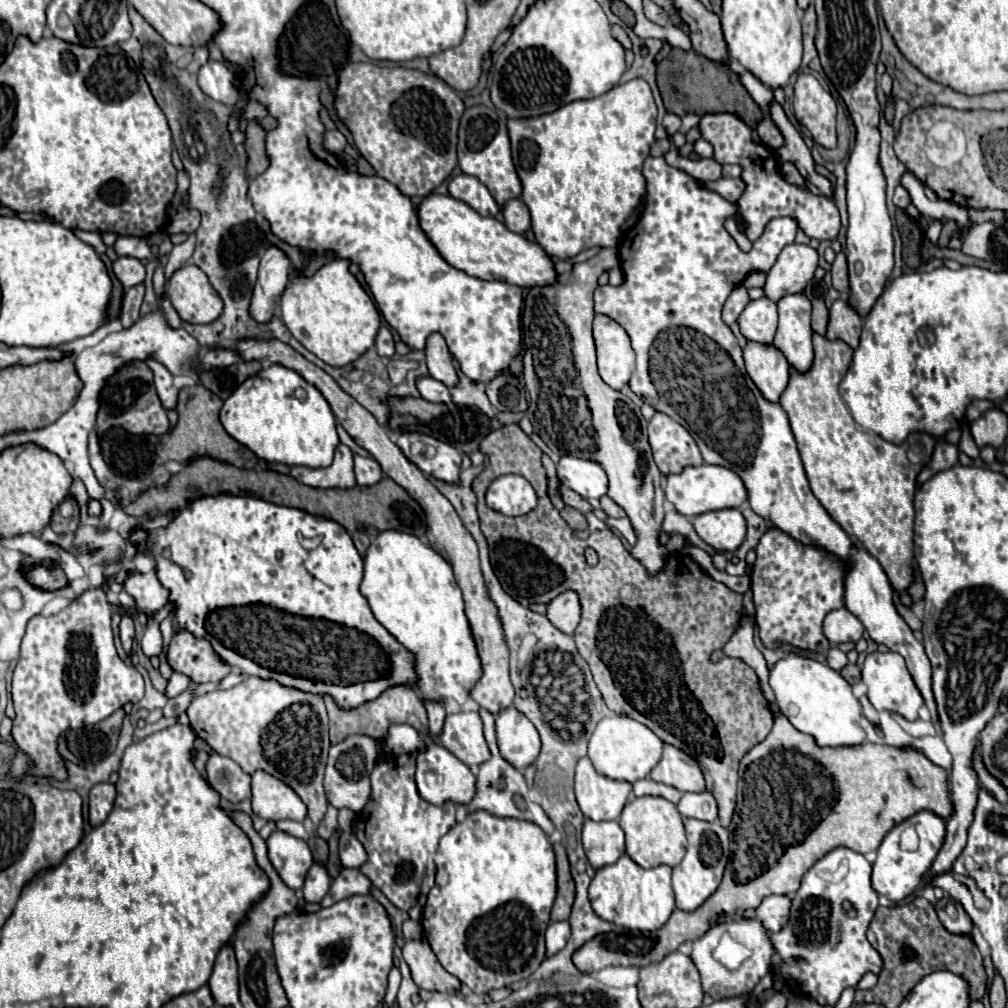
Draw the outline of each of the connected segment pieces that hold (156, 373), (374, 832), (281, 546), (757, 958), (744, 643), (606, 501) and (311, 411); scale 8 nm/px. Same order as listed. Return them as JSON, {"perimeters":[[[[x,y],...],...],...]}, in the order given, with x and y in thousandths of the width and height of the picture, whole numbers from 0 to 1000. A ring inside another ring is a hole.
{"perimeters":[[[[146,355],[146,363],[152,367],[152,377],[154,377],[154,385],[156,385],[156,391],[162,399],[164,405],[172,405],[174,403],[174,397],[176,397],[176,385],[172,383],[172,373],[168,371],[168,367],[158,361],[156,357],[152,355]]],[[[400,748],[400,750],[382,750],[380,756],[372,758],[372,764],[368,766],[368,780],[370,780],[370,788],[366,798],[362,800],[362,804],[354,810],[354,831],[358,833],[358,837],[364,843],[364,855],[356,861],[370,879],[374,879],[396,903],[406,903],[414,897],[414,889],[418,885],[418,875],[422,871],[422,865],[426,861],[430,861],[430,849],[434,845],[434,837],[436,831],[439,827],[445,825],[445,821],[451,817],[451,798],[443,796],[438,800],[432,798],[424,798],[412,780],[412,750],[410,748]]],[[[215,490],[193,494],[176,506],[166,524],[136,524],[132,530],[128,530],[128,538],[138,550],[152,552],[156,573],[162,583],[168,585],[174,623],[186,625],[193,633],[205,633],[201,619],[209,605],[265,599],[287,609],[322,613],[346,623],[354,623],[372,633],[388,653],[388,665],[382,673],[340,681],[291,673],[287,669],[265,665],[251,655],[213,639],[211,645],[221,659],[235,663],[239,669],[259,675],[275,675],[281,681],[297,683],[299,687],[309,687],[314,690],[328,690],[336,702],[354,702],[356,698],[372,694],[392,679],[414,681],[412,651],[408,651],[408,647],[404,647],[392,635],[392,631],[388,631],[372,615],[362,591],[356,587],[360,554],[354,548],[346,528],[332,516],[322,516],[320,512],[311,512],[297,504],[275,502],[255,492]],[[295,528],[320,528],[320,538],[313,546],[303,546],[295,536]]],[[[733,913],[727,917],[711,917],[688,935],[688,944],[686,944],[686,952],[695,966],[697,982],[707,992],[721,992],[721,990],[729,990],[729,988],[737,988],[737,986],[745,984],[751,978],[751,974],[761,966],[761,962],[765,958],[765,950],[767,950],[765,933],[763,933],[759,921],[755,919],[755,915],[751,915],[751,913]],[[719,927],[729,929],[729,933],[733,933],[735,937],[741,937],[741,940],[745,940],[745,948],[739,954],[735,954],[733,964],[721,964],[721,960],[717,960],[717,956],[709,954],[709,950],[705,948],[705,944],[710,941],[710,938],[713,938]]],[[[737,605],[737,613],[735,613],[729,629],[725,631],[725,635],[717,641],[717,647],[725,653],[735,653],[739,659],[743,659],[751,667],[755,685],[761,695],[766,697],[769,695],[769,689],[763,679],[763,663],[759,659],[757,649],[747,639],[747,623],[749,623],[747,613],[743,609],[739,609],[739,605]]],[[[598,492],[598,494],[596,494],[596,504],[600,506],[600,510],[602,510],[604,514],[618,514],[618,512],[620,512],[620,508],[618,508],[604,492]]],[[[269,361],[237,381],[219,405],[219,421],[227,433],[243,440],[257,454],[285,462],[322,464],[328,460],[336,440],[332,413],[320,391],[293,367],[279,361]]]]}

